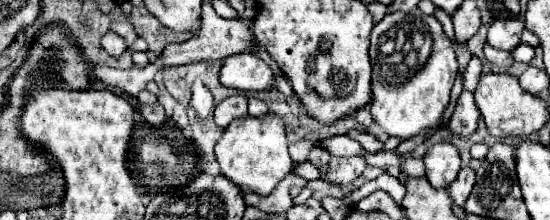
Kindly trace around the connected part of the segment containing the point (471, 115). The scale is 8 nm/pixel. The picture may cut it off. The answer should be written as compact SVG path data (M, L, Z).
M464 90L456 102L450 122L446 124L446 132L454 136L470 136L478 128L478 118L480 118L480 110L474 104L474 96L472 92Z

